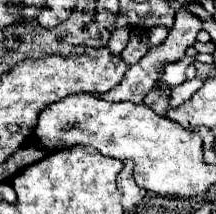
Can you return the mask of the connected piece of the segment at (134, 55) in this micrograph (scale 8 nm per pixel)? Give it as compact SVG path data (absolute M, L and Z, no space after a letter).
M133 30L131 32L131 38L125 46L125 50L121 52L121 60L127 64L127 66L133 66L137 64L145 52L149 50L149 44L147 44L147 32L145 30Z

